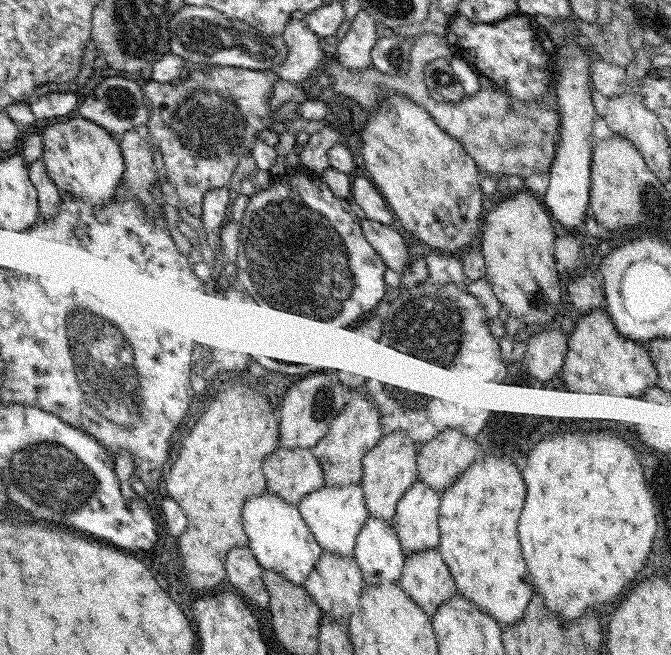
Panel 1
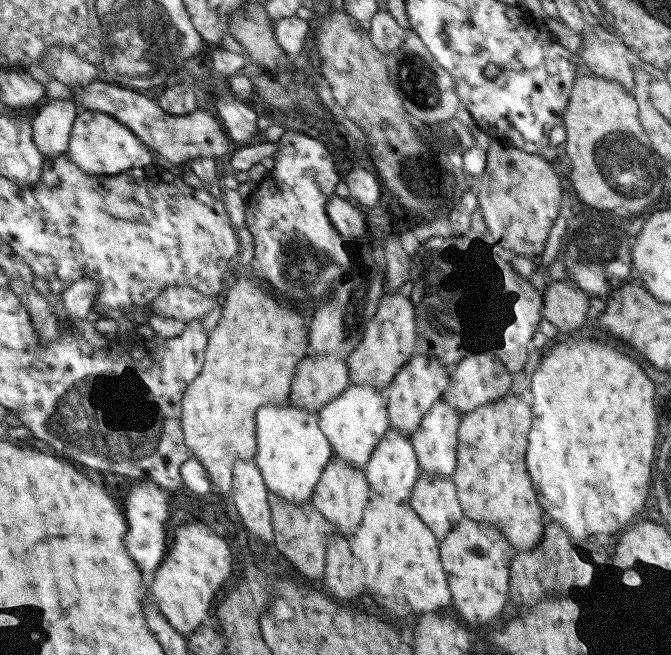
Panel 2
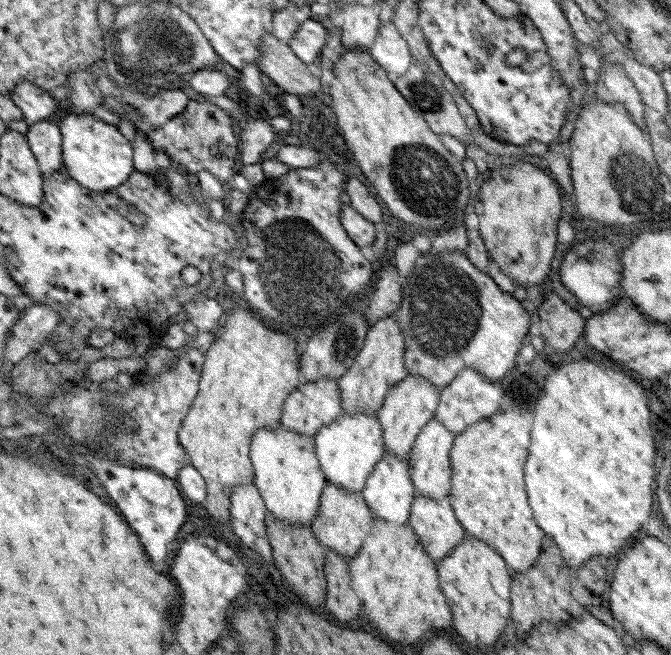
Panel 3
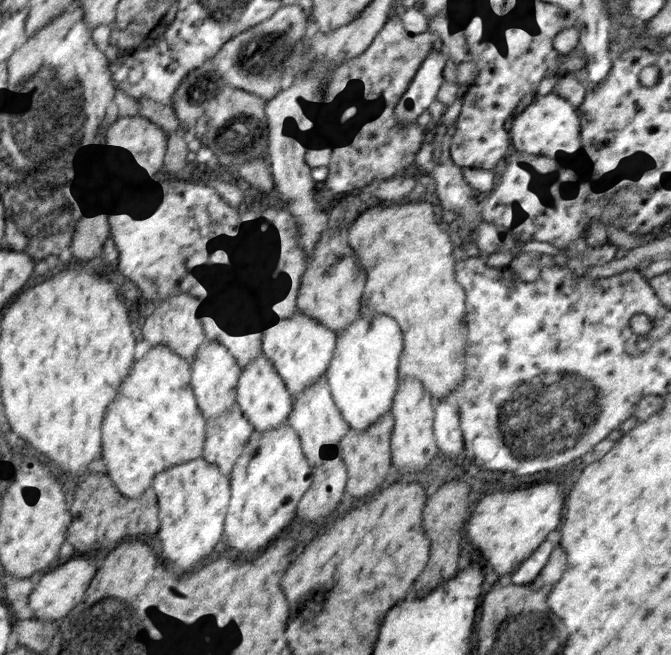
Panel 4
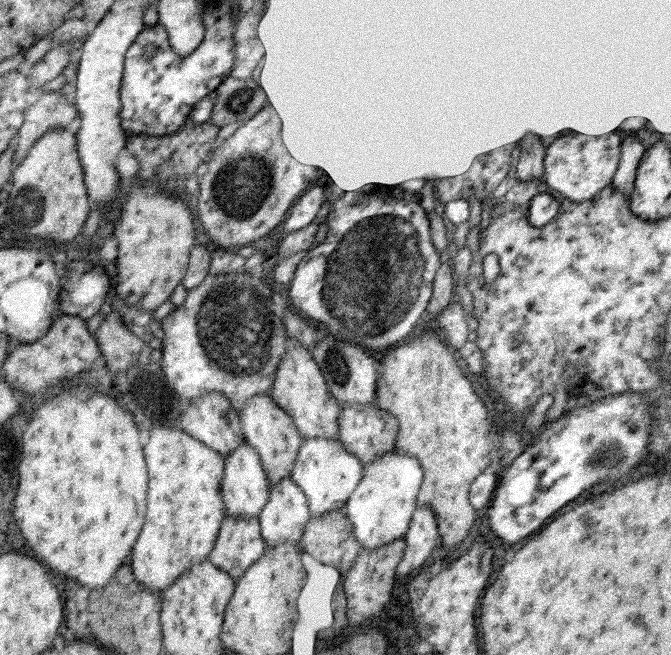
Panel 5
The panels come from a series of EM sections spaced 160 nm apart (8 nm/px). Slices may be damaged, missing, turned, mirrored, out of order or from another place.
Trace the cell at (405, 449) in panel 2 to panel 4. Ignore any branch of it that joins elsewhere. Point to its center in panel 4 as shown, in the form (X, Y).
(263, 396)

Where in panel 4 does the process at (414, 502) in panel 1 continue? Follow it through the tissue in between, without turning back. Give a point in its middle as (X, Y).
(215, 377)

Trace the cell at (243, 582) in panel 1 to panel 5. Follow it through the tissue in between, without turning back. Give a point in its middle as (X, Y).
(422, 538)

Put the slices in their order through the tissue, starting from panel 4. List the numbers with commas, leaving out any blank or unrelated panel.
4, 2, 3, 5, 1

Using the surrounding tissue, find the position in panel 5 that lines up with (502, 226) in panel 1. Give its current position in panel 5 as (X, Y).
(172, 243)

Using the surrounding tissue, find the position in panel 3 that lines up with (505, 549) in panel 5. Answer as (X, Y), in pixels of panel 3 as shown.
(165, 549)

